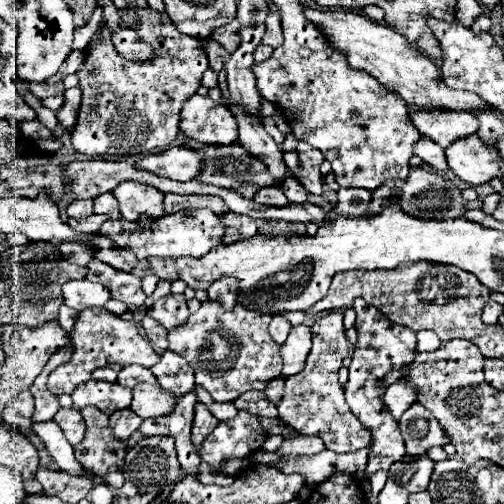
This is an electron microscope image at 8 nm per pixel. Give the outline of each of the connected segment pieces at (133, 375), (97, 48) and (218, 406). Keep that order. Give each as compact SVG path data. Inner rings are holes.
M128 365L128 367L122 367L122 371L118 373L116 383L120 383L122 387L130 387L132 389L136 383L156 383L156 377L146 367Z
M144 9L144 11L120 11L126 15L128 27L132 27L140 39L150 43L156 51L156 57L148 63L136 65L120 59L116 55L116 49L112 47L108 29L102 27L102 39L86 49L86 61L82 69L78 71L80 77L80 89L82 89L82 105L78 113L78 123L72 131L72 147L78 153L84 155L96 155L96 157L128 157L128 155L144 155L154 149L164 149L168 147L176 135L178 135L178 121L180 121L180 111L184 103L196 93L200 87L202 73L208 69L208 57L204 53L204 47L200 39L192 39L190 35L182 35L170 21L166 13L158 13L154 9Z
M212 403L212 405L208 405L208 411L218 419L218 421L226 421L226 419L232 419L232 417L236 417L236 413L238 413L238 409L234 407L234 403Z

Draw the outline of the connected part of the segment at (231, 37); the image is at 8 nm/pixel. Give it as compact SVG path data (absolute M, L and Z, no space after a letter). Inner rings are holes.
M234 19L232 23L228 23L228 25L224 25L224 27L218 27L218 29L214 31L212 39L216 39L226 51L236 51L236 47L240 45L240 35L238 35L238 31L240 31L240 21Z

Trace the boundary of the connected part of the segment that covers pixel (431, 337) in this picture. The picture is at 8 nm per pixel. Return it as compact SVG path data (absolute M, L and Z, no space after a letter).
M420 331L418 333L418 351L436 351L436 347L440 347L440 339L436 339L436 335L432 331Z

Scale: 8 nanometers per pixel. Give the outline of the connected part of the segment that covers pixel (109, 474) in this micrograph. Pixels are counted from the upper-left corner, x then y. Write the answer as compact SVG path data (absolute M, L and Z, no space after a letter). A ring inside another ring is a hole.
M86 407L82 411L86 421L86 437L80 445L74 447L76 461L90 473L102 477L102 481L110 487L124 485L124 455L128 451L128 441L118 439L108 425L108 415L96 411L94 407Z

